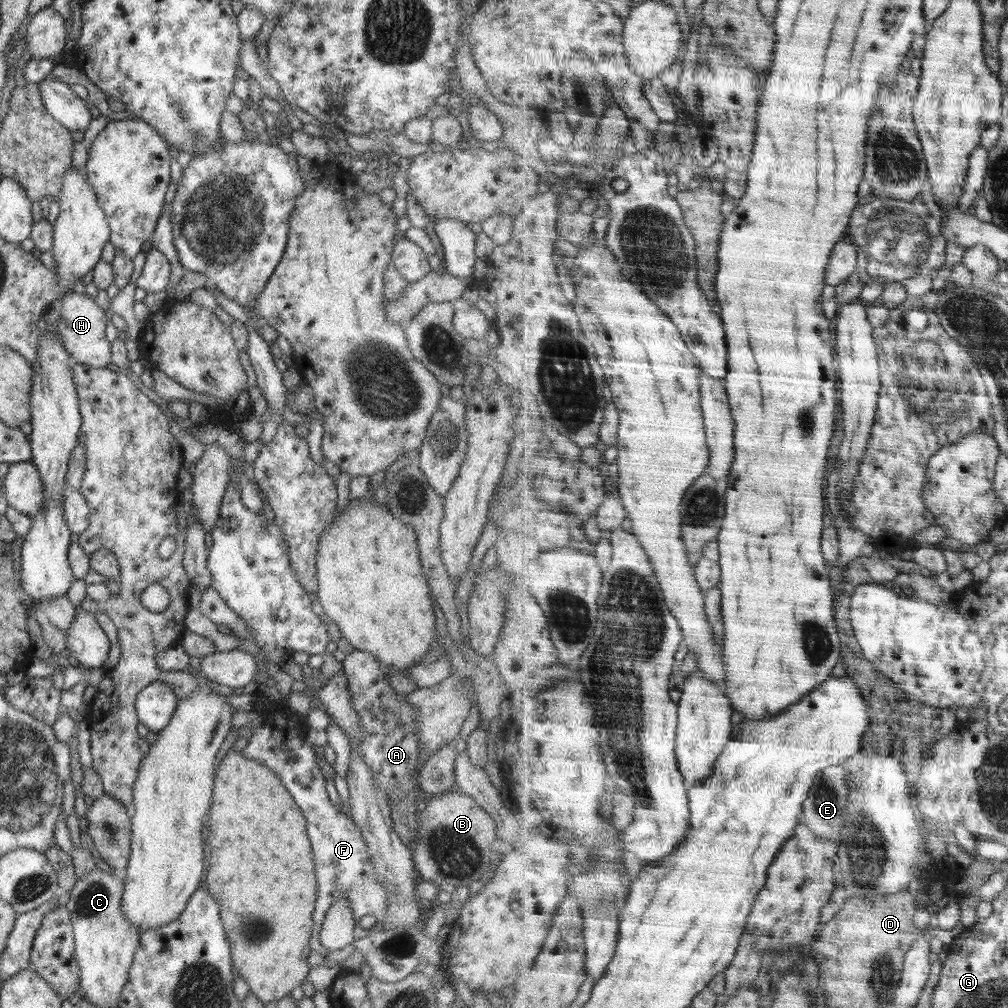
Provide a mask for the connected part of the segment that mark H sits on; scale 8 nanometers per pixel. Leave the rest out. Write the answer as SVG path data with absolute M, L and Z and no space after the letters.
M70 291L61 301L60 319L57 320L58 340L72 361L92 368L104 368L112 364L111 344L104 332L109 322L109 313L99 307L85 292L80 294Z

